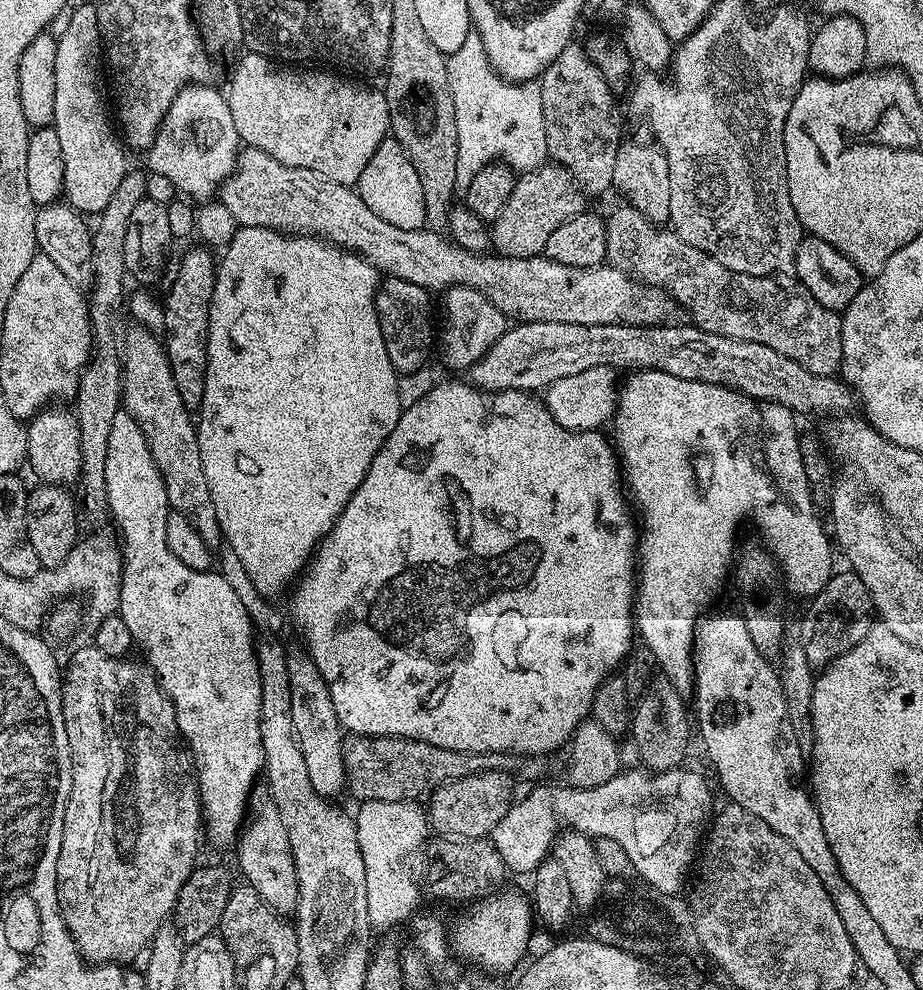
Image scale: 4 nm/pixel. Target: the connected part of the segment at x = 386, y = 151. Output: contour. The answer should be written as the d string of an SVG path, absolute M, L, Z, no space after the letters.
M385 142L374 150L374 158L366 162L366 170L362 170L358 191L362 202L378 214L378 218L386 218L390 226L398 226L398 230L414 230L425 227L424 203L422 202L422 186L418 182L418 170L410 162L410 158L395 142Z

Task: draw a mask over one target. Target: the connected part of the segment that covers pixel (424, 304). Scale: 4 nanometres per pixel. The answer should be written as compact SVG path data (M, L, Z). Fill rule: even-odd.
M393 276L381 279L376 289L376 313L382 326L382 338L386 342L386 354L390 354L390 362L396 367L397 373L418 372L425 367L428 355L434 352L434 328L432 332L432 300L429 289L414 286L414 282L399 280Z

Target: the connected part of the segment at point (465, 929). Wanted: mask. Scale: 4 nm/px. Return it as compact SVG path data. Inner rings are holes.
M505 887L497 890L482 900L467 905L468 908L456 921L450 924L450 948L464 960L469 960L473 969L489 974L504 974L500 972L515 973L521 967L520 959L528 952L528 943L532 940L532 920L534 924L534 909L532 901L527 895L524 896L514 889Z

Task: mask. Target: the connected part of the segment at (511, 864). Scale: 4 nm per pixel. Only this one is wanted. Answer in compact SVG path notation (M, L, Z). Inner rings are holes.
M688 766L671 768L669 772L639 771L621 771L619 776L610 778L610 782L593 788L540 784L529 796L521 800L519 797L506 818L494 826L490 837L505 869L509 873L535 872L541 862L549 859L563 826L596 840L614 838L614 842L630 854L637 877L640 875L650 887L657 888L657 893L679 893L679 888L685 887L698 845L706 832L712 792L707 782Z

